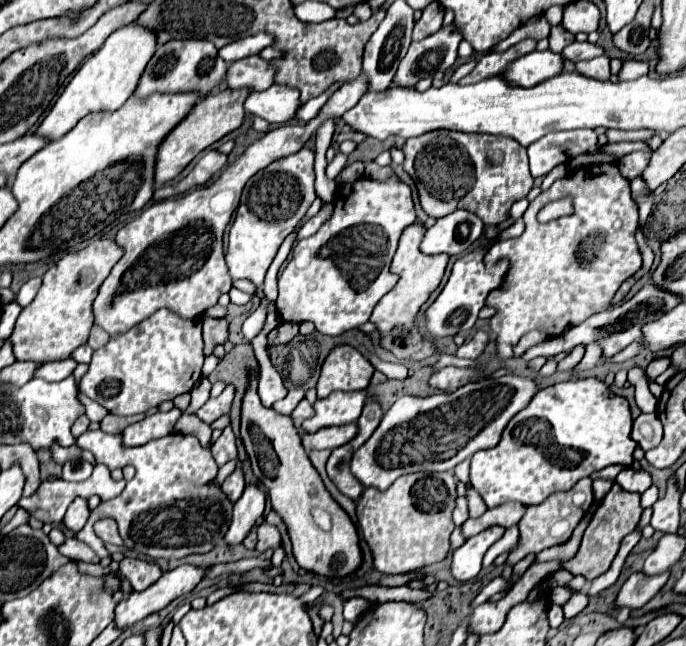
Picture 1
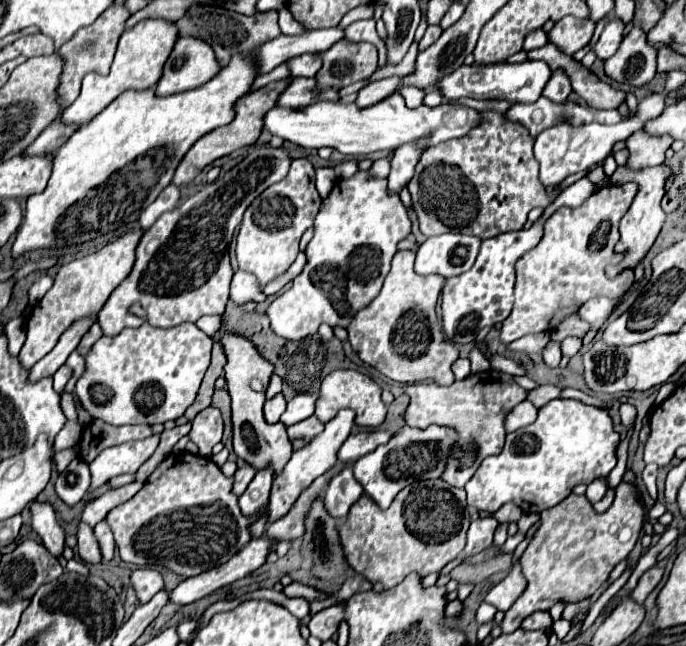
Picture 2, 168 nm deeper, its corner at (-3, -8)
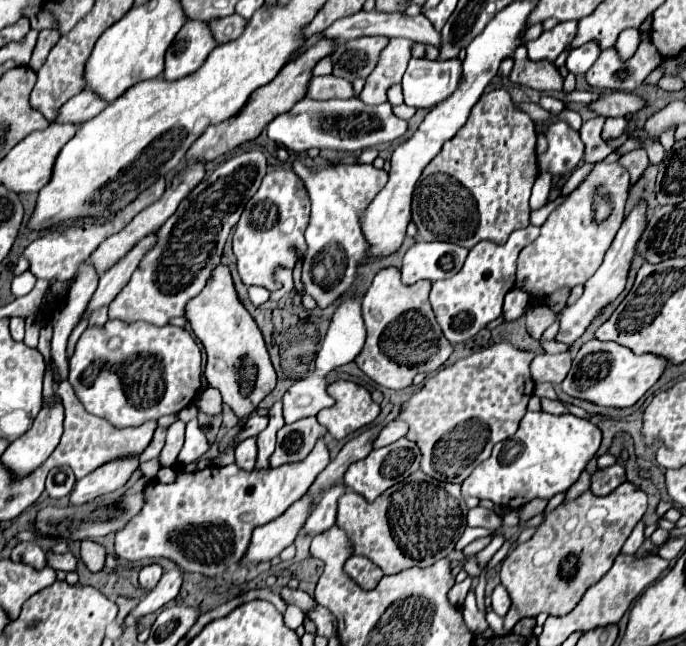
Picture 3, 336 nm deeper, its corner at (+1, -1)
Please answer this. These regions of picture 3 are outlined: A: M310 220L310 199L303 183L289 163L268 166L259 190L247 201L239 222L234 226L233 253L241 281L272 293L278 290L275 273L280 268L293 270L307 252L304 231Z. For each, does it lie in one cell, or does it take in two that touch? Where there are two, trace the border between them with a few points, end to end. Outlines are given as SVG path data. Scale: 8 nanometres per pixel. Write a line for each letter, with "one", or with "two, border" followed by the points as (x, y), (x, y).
A: one

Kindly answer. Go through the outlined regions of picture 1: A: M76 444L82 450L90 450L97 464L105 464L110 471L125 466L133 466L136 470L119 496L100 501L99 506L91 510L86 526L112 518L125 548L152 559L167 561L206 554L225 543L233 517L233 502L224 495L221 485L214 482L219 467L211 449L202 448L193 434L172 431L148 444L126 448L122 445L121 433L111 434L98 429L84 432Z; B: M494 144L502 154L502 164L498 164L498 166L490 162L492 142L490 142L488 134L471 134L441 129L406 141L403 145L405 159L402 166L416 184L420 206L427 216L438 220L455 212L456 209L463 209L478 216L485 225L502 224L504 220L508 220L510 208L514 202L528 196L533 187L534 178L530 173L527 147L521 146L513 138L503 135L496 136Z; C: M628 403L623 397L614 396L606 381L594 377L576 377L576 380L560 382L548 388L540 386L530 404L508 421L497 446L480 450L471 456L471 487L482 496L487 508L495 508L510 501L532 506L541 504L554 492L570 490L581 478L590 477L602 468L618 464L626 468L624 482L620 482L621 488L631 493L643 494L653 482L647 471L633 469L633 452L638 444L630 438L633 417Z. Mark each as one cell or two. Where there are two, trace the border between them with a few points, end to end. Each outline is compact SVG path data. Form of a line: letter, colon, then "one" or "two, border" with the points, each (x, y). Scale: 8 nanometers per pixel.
A: one
B: one
C: one

